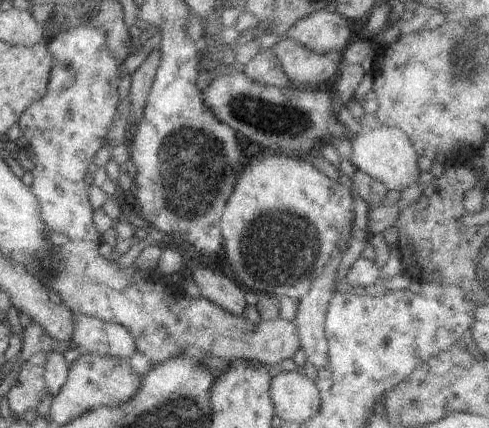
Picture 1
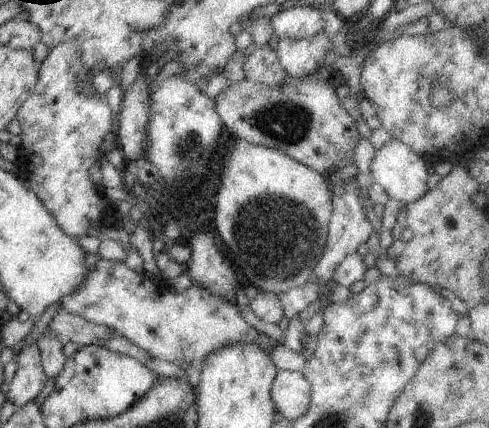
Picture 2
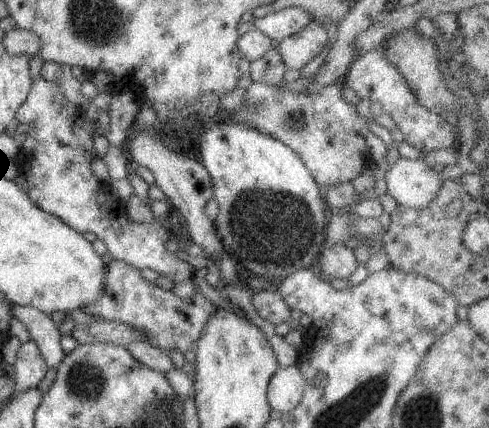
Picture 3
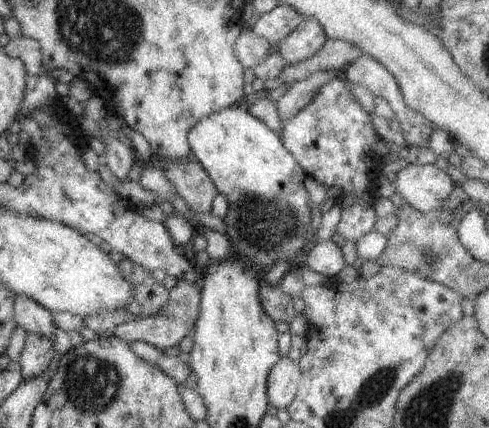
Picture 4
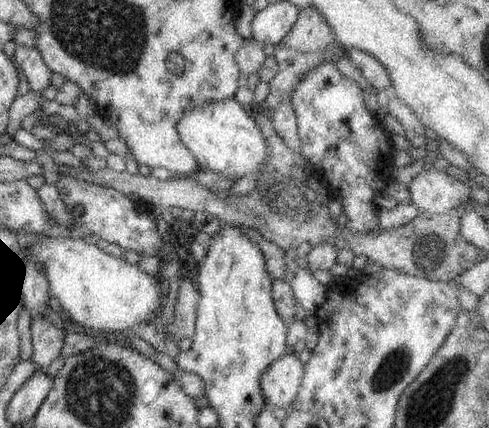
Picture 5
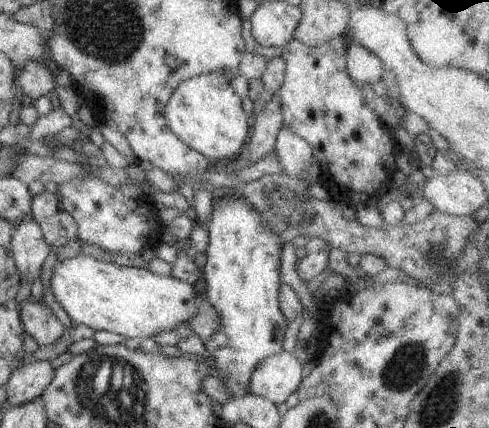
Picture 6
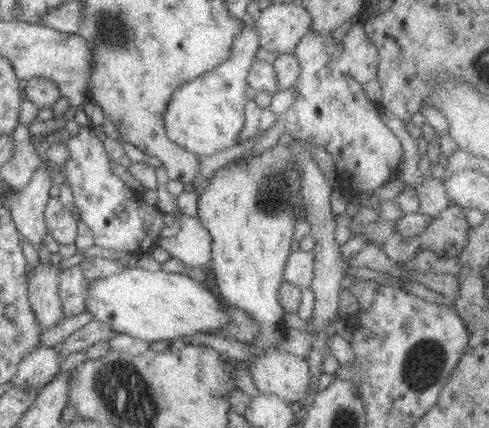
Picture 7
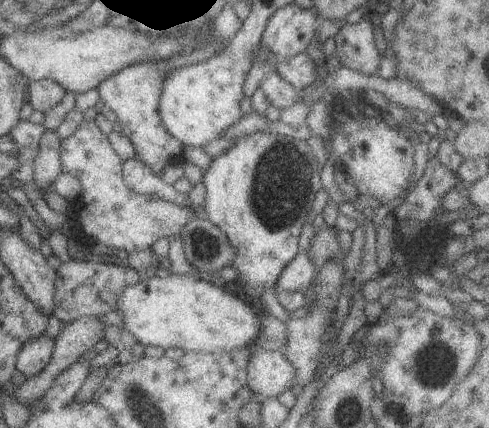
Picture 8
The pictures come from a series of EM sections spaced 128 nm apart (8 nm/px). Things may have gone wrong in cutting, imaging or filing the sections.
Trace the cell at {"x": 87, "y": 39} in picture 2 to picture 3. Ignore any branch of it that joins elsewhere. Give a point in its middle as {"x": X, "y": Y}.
{"x": 96, "y": 5}

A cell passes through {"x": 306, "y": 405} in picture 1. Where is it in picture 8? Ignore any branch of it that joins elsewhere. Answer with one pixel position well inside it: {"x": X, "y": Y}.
{"x": 271, "y": 374}

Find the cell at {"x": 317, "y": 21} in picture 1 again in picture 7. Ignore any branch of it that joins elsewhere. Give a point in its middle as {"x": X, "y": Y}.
{"x": 280, "y": 27}

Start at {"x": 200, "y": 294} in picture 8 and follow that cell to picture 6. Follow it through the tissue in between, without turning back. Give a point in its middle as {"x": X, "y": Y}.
{"x": 132, "y": 302}

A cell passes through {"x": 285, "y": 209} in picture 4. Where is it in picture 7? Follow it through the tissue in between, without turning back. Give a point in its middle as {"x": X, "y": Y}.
{"x": 204, "y": 116}

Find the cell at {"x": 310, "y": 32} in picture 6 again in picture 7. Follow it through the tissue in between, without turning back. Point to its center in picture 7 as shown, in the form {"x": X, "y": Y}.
{"x": 331, "y": 5}

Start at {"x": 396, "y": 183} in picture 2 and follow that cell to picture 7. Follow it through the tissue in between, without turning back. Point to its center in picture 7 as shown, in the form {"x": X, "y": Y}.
{"x": 473, "y": 190}

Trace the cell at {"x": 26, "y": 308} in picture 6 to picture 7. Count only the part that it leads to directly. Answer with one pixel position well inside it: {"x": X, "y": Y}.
{"x": 45, "y": 281}

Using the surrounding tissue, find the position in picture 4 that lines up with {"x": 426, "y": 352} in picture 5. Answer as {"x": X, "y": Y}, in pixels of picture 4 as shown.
{"x": 428, "y": 354}

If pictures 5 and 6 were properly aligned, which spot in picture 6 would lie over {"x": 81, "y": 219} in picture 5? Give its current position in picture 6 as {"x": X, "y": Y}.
{"x": 74, "y": 220}

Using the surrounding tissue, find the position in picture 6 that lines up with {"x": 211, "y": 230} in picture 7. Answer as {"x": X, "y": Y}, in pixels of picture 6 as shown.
{"x": 216, "y": 231}

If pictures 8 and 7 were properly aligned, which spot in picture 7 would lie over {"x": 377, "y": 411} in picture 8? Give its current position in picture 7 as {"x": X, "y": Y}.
{"x": 382, "y": 413}

